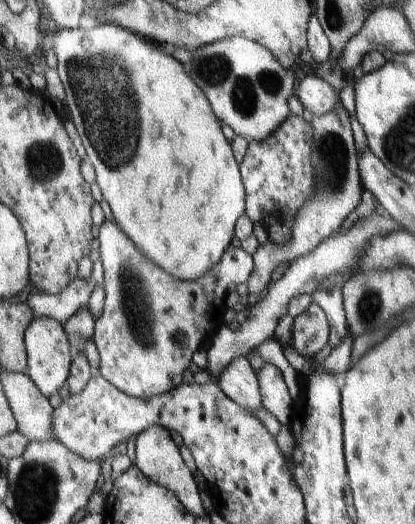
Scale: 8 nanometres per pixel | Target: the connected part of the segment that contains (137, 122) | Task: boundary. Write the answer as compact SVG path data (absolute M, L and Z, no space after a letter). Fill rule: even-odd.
M108 20L99 21L91 29L58 30L50 38L64 87L64 104L68 106L70 118L86 148L86 160L94 168L96 184L100 186L113 212L113 221L146 258L150 258L170 276L188 282L204 276L220 262L222 254L231 245L236 221L244 215L245 210L245 188L239 162L222 133L220 120L212 112L208 98L176 58L162 52L156 43L144 40ZM144 104L150 106L148 124L146 108L142 108ZM162 110L170 110L166 116L170 116L168 120L172 122L160 130L154 128L152 120L164 114Z

